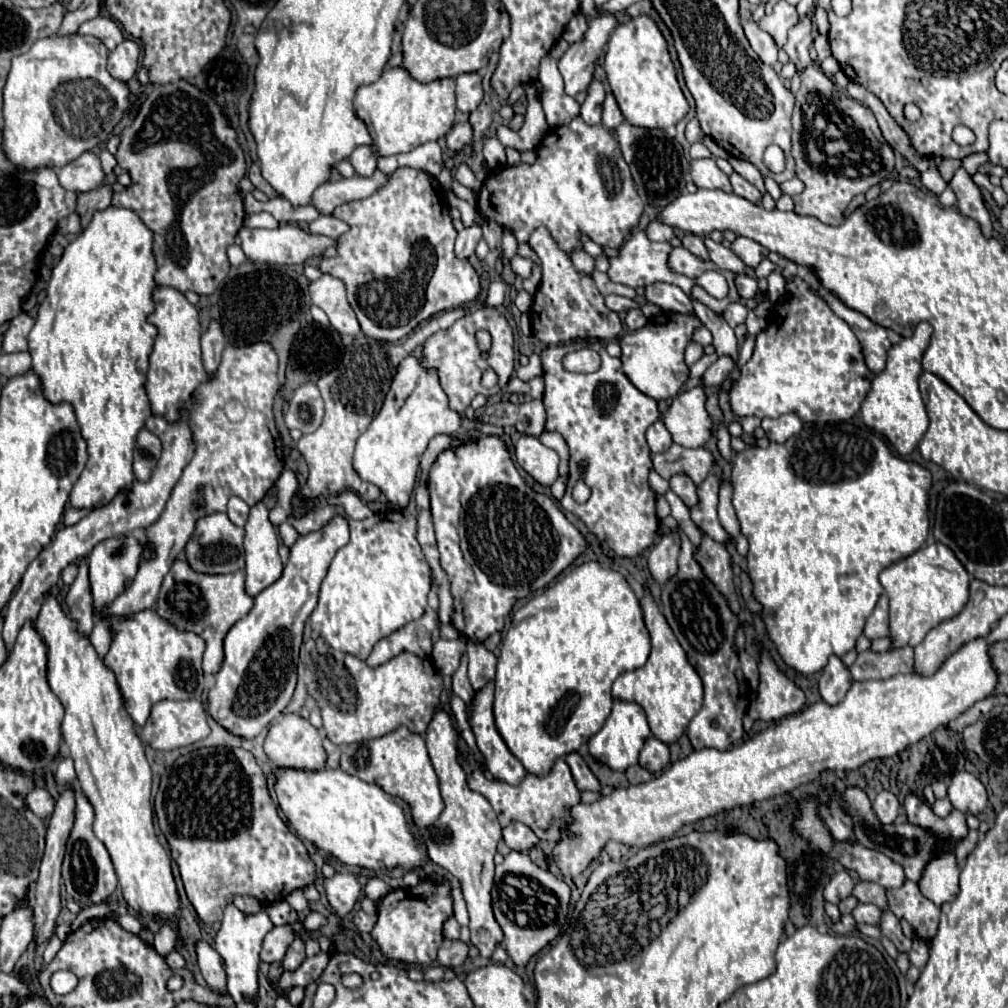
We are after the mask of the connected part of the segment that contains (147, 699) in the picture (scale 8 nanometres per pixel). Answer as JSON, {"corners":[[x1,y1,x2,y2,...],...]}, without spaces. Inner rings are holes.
{"corners":[[155,607,131,613,129,617,111,615,111,647,105,665,115,673,127,711,137,725,149,717,153,703,161,699,201,699,203,669,201,655,205,641,191,631,181,631,163,619]]}

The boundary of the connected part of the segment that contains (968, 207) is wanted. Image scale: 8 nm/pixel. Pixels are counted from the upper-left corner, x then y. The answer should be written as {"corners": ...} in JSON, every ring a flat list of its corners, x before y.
{"corners":[[959,167,955,171,955,175,951,177,951,181,947,183,955,195,957,195,957,209,967,215,967,217,973,217,975,221,979,221,979,225,983,227,983,235,995,235,999,237,993,227,991,227,991,217,989,217,989,211,985,209,983,205,983,199,981,199,981,191,979,187,973,183,973,179,969,177,969,173]]}

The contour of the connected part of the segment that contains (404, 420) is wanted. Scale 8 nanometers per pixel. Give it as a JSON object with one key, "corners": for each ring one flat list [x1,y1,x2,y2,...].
{"corners":[[407,355,391,381,379,415,369,429,357,439,353,467,363,481,375,483,387,495,391,507,403,509,409,503,421,455,435,435,455,435,461,429,463,417,449,407,449,399,439,385,437,369,423,367,421,359]]}

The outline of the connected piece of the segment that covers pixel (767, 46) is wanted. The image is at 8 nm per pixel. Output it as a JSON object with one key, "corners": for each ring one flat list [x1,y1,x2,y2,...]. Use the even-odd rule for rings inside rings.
{"corners":[[753,21,743,23,743,29,745,29,745,35,747,35,753,51,759,55,759,59,765,65,773,65,777,61,777,47,775,47,773,39,765,31,761,31,757,27,757,23,753,23]]}

